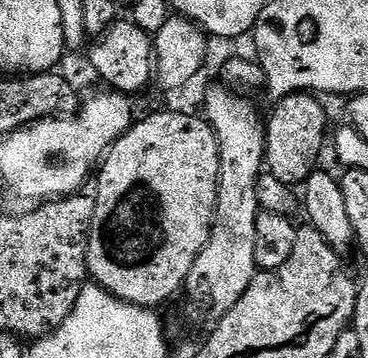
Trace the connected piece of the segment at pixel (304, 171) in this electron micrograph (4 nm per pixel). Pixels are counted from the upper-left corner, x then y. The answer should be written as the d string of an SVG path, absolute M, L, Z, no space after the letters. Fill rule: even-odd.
M295 92L278 100L271 117L266 120L266 157L268 172L290 187L305 183L316 168L327 131L327 113L312 92Z

